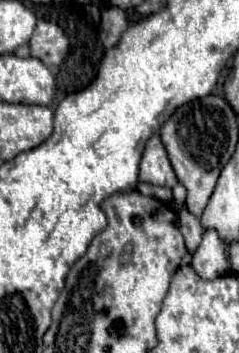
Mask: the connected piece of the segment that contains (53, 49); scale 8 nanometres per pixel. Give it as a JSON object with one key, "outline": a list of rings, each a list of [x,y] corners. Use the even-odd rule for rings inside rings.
{"outline":[[[46,20],[38,22],[30,40],[30,52],[34,58],[40,58],[46,66],[60,66],[68,58],[70,50],[72,40],[64,28]]]}

